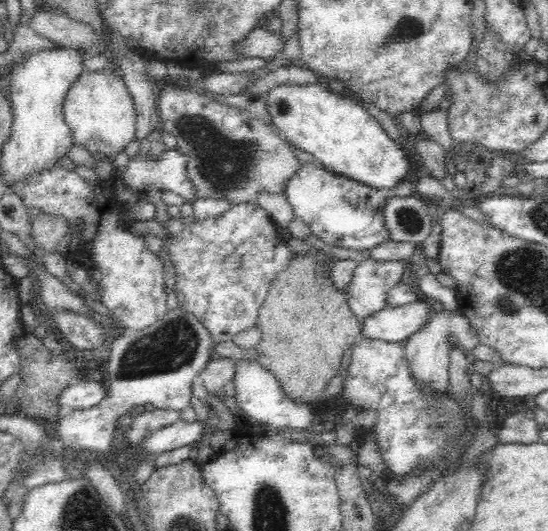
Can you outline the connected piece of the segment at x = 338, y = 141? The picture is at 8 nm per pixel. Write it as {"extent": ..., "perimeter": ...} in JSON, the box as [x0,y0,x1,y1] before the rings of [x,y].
{"extent":[269,83,413,192],"perimeter":[[[319,83],[307,85],[281,84],[269,91],[269,113],[278,132],[284,134],[293,145],[314,156],[323,166],[338,175],[347,176],[383,192],[405,181],[413,168],[413,160],[405,154],[400,140],[392,140],[377,120],[358,101],[343,98]]]}

